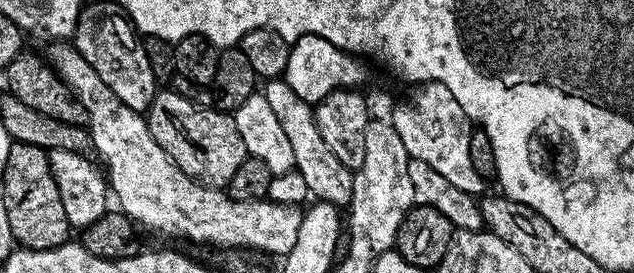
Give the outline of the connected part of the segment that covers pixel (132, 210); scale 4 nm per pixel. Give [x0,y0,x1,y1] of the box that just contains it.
[44,40,303,256]

